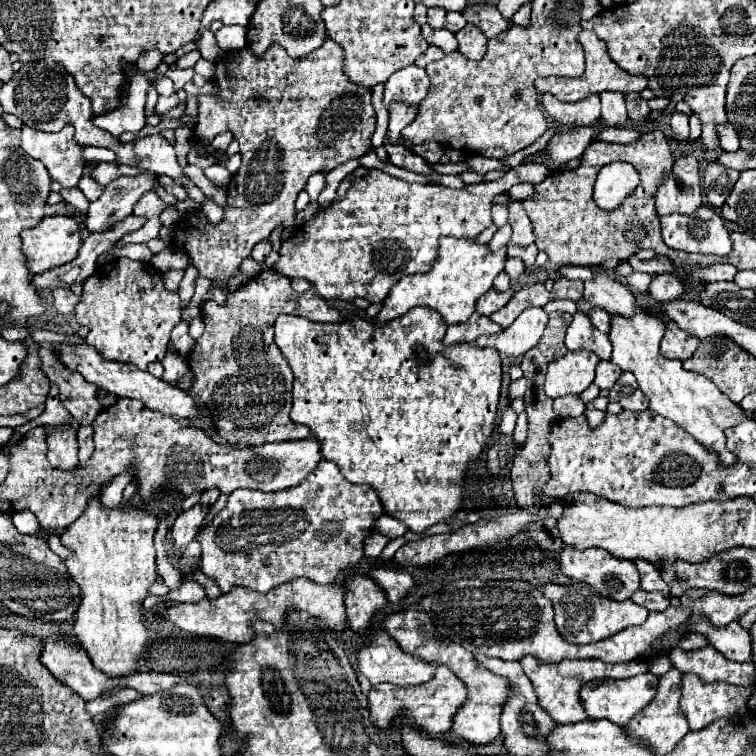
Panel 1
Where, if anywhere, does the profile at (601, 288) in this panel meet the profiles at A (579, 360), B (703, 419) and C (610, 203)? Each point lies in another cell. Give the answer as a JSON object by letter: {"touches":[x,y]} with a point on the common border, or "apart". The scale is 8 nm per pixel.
{"A":"apart","B":{"touches":[624,315]},"C":"apart"}

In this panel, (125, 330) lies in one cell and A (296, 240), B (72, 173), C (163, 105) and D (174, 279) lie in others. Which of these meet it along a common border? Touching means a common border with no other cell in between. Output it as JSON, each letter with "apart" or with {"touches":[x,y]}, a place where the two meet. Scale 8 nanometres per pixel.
{"A":"apart","B":"apart","C":"apart","D":{"touches":[165,287]}}

